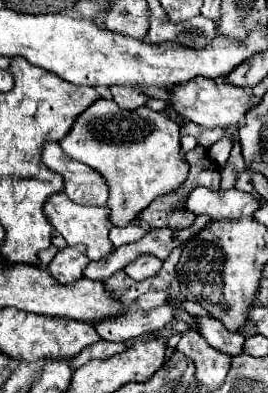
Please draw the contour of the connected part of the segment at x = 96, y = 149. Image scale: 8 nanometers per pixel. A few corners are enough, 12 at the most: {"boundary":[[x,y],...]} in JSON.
{"boundary":[[97,99],[61,149],[109,183],[113,225],[175,191],[179,125]]}

